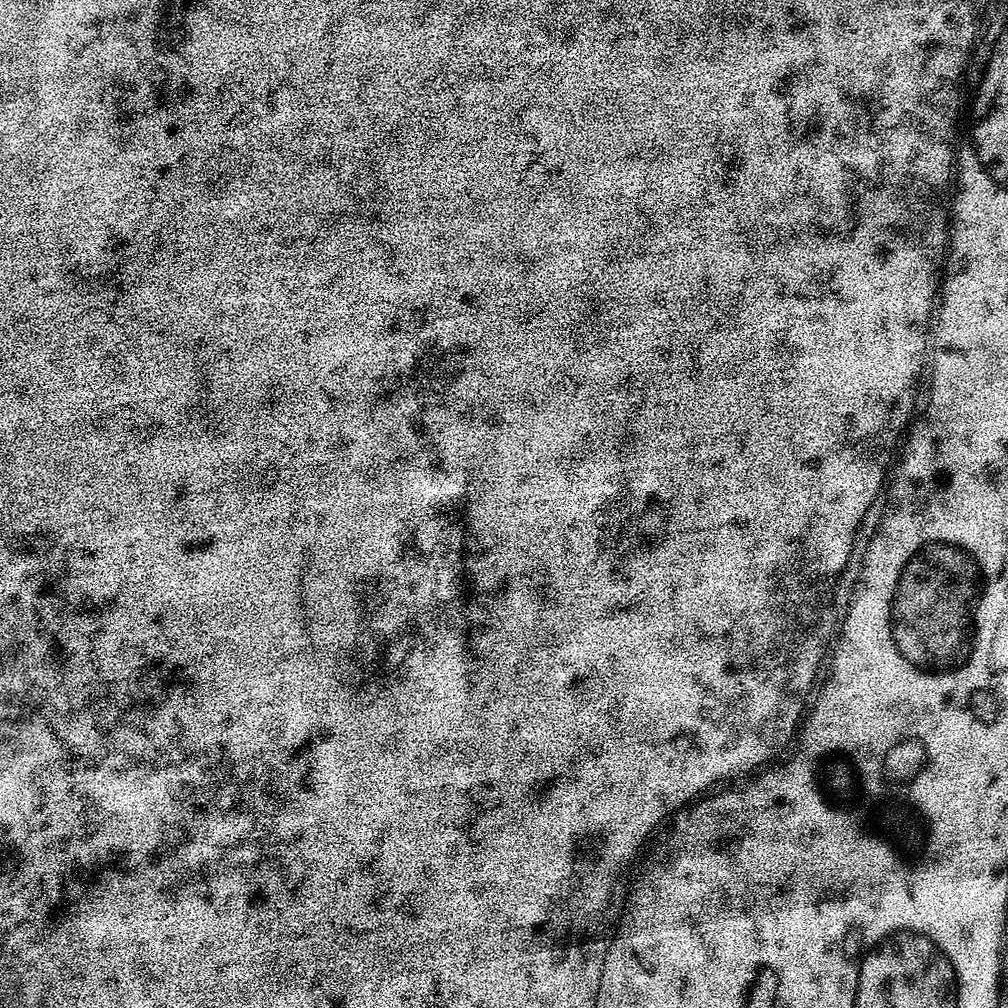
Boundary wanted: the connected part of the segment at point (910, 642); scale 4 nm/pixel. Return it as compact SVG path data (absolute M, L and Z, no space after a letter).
M953 551L948 568L940 554L923 552L896 572L896 622L898 644L914 662L936 662L932 672L950 669L957 654L970 654L966 636L966 608L980 608L984 596L978 596L980 586L992 580L992 570L972 568L970 554Z

